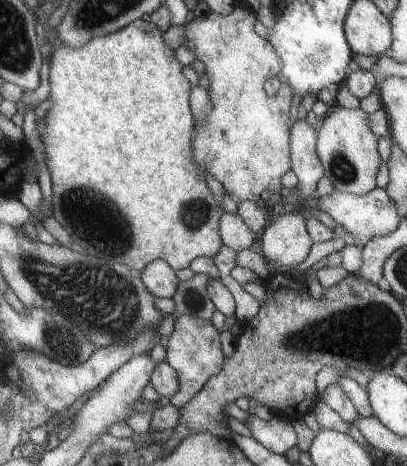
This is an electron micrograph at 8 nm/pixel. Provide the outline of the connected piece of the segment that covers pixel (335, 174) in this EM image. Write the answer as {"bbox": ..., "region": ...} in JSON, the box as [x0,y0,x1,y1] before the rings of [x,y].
{"bbox":[316,105,379,195],"region":[[[338,105],[320,120],[317,128],[316,153],[336,191],[364,195],[375,188],[379,172],[377,137],[369,127],[368,113],[363,109],[344,109]]]}

